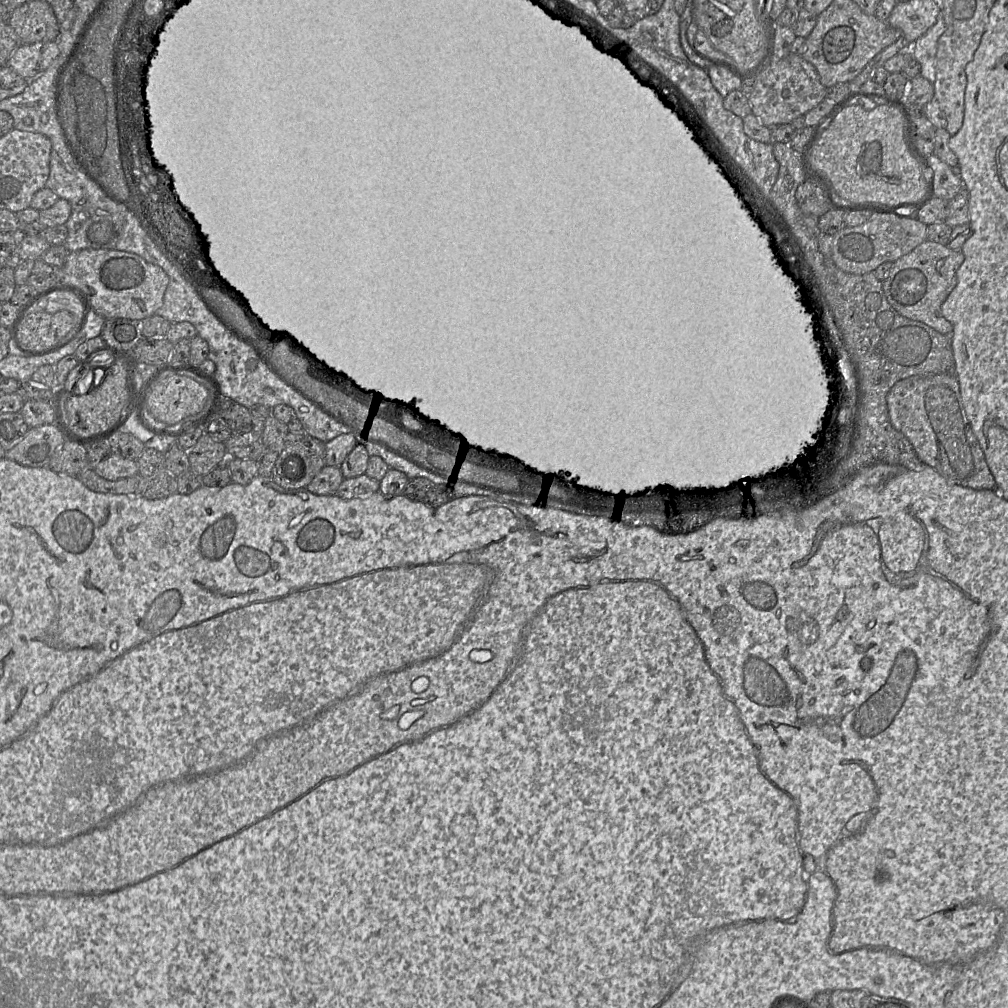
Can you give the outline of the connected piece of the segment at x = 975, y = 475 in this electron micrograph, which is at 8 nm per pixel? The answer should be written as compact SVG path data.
M954 374L910 377L900 380L890 389L887 395L887 407L892 426L909 440L922 463L934 468L951 483L974 490L997 489L984 452L965 413L959 383Z

